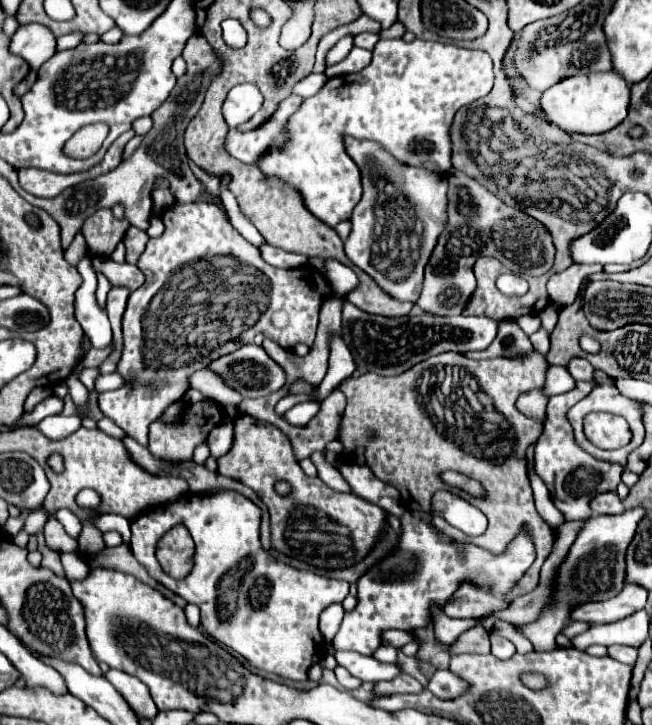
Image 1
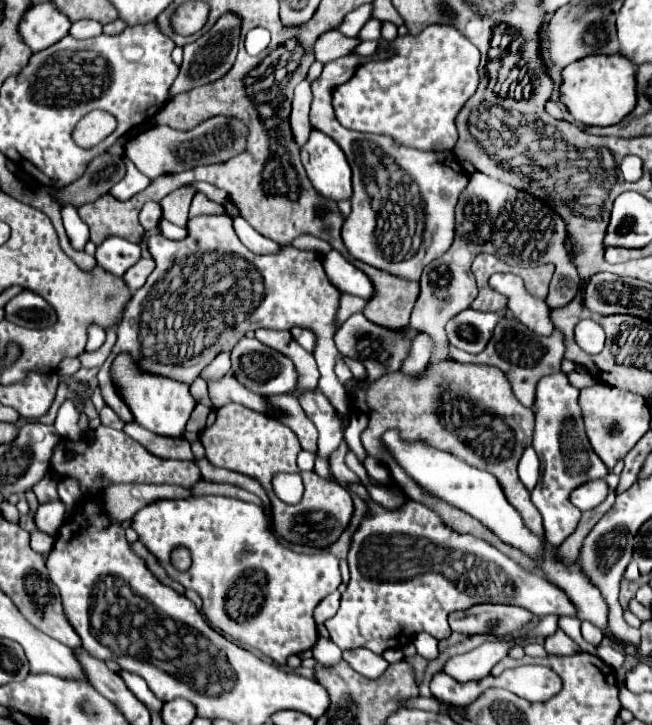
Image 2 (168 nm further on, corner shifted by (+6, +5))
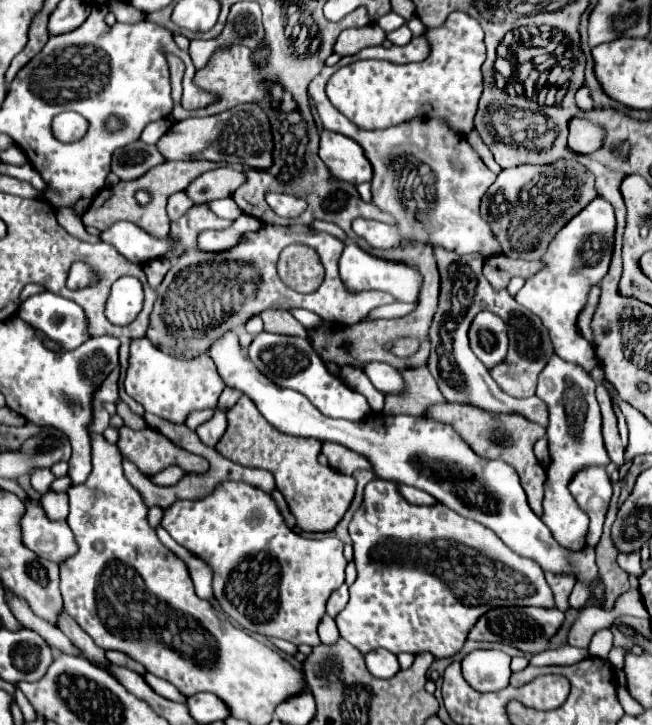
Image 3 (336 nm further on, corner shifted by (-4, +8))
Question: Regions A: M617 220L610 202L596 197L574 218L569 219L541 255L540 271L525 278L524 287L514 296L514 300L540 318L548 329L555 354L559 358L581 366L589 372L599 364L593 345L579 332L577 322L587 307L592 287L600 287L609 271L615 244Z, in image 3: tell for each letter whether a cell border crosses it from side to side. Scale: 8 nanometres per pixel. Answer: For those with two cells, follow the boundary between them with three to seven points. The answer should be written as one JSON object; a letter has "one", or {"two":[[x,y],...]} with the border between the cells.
{"A":"one"}

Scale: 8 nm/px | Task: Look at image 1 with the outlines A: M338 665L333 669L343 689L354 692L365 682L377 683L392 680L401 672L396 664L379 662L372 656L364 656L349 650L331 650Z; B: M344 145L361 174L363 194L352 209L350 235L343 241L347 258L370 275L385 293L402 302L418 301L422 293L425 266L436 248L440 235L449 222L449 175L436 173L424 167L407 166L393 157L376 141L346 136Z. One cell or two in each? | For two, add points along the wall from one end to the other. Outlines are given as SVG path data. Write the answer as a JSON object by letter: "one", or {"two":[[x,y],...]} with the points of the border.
{"A":{"two":[[338,665],[345,667],[362,683]]},"B":"one"}

